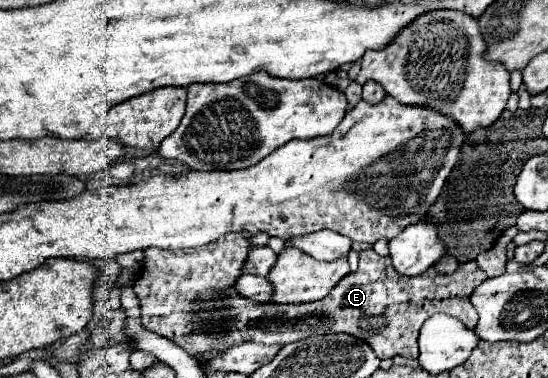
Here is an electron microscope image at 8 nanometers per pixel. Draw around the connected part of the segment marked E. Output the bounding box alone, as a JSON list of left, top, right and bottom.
[133,233,487,359]

